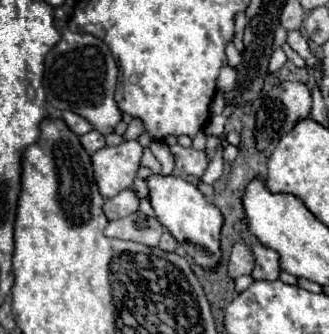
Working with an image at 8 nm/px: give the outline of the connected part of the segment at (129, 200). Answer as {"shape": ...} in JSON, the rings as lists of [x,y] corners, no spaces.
{"shape":[[[123,190],[113,198],[105,198],[105,204],[103,204],[103,212],[109,220],[129,216],[137,210],[139,210],[139,198],[133,190]]]}

